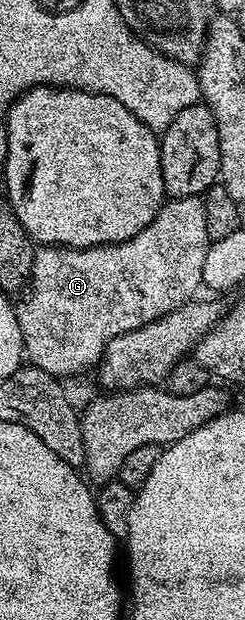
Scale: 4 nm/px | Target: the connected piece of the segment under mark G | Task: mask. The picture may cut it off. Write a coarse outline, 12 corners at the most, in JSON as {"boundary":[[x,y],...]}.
{"boundary":[[204,199],[127,242],[38,247],[16,309],[58,378],[198,295]]}

